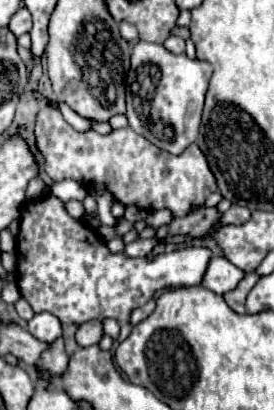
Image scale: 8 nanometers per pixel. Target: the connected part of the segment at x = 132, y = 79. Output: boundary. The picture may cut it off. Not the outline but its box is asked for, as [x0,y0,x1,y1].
[127,41,213,155]

